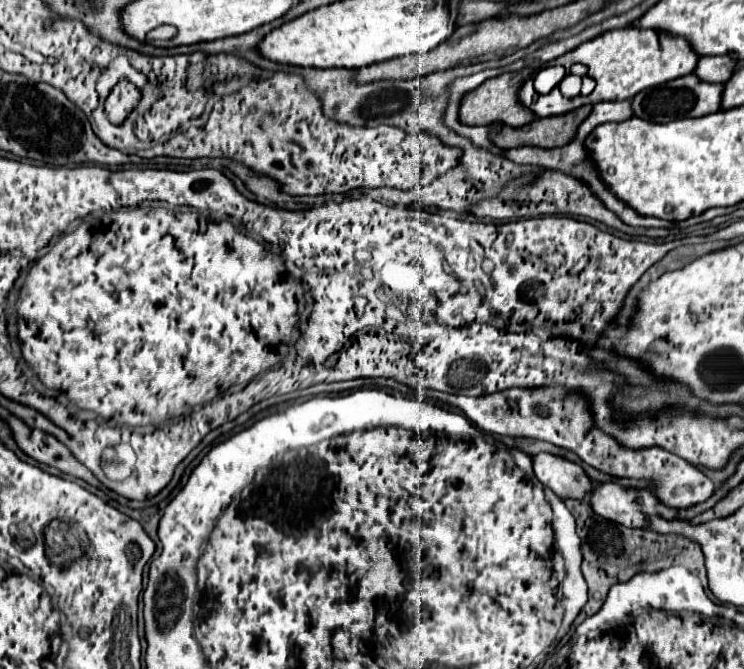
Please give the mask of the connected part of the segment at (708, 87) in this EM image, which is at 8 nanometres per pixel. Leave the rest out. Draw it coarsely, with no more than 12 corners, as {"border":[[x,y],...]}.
{"border":[[685,75],[637,93],[637,117],[669,123],[721,109],[725,85]]}

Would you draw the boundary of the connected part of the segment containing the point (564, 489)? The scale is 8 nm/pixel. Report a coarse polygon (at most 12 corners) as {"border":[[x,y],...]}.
{"border":[[533,457],[537,479],[561,499],[587,499],[585,471],[565,457]]}

